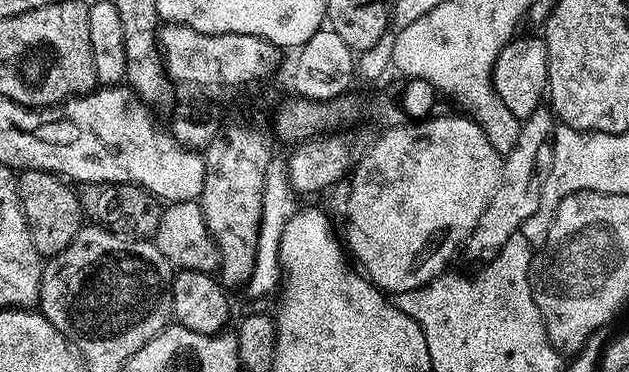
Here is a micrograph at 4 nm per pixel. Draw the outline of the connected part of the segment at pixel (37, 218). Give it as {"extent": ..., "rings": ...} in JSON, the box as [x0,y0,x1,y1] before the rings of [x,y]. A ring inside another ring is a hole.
{"extent":[16,170,82,258],"rings":[[[31,170],[19,173],[16,189],[30,230],[30,238],[34,238],[34,246],[41,257],[51,258],[64,252],[66,246],[74,242],[74,234],[78,234],[82,226],[82,209],[77,189],[53,173]]]}

